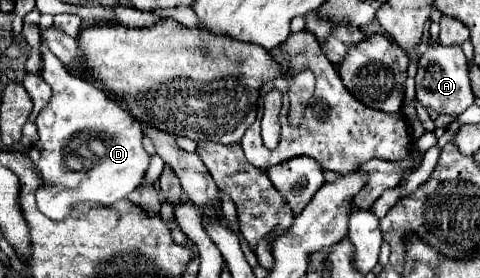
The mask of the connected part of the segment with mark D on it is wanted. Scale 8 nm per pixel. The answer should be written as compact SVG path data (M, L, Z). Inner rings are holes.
M44 41L40 43L40 53L44 57L42 79L52 87L52 97L36 117L36 127L40 137L38 141L40 159L36 167L44 179L44 185L36 191L36 201L38 201L38 209L46 217L54 221L62 221L66 219L66 215L70 215L70 209L76 201L92 201L110 207L118 199L128 197L142 183L150 163L150 155L144 151L142 145L142 137L144 137L142 127L128 111L124 111L118 103L106 97L92 83L86 83L80 77L72 77L56 59L56 55L46 47Z

